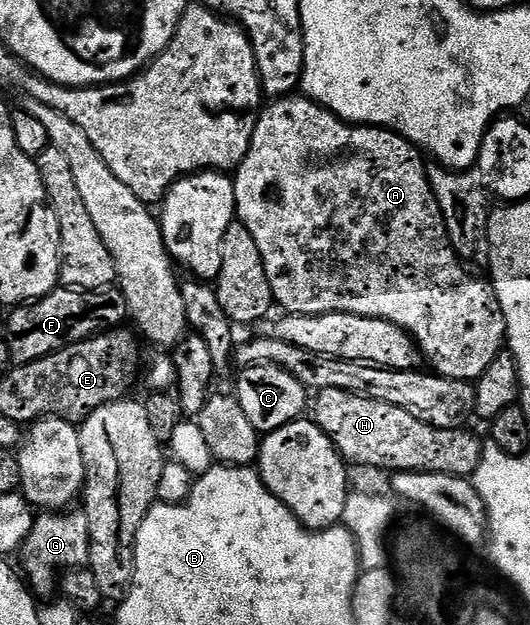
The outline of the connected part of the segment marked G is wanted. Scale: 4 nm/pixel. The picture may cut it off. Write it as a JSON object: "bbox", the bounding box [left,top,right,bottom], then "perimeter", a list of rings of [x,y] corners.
{"bbox":[19,508,91,600],"perimeter":[[[73,508],[62,514],[41,512],[34,517],[31,532],[19,551],[19,570],[34,599],[49,600],[58,593],[62,573],[74,568],[88,567],[90,556],[91,540],[84,509]]]}

